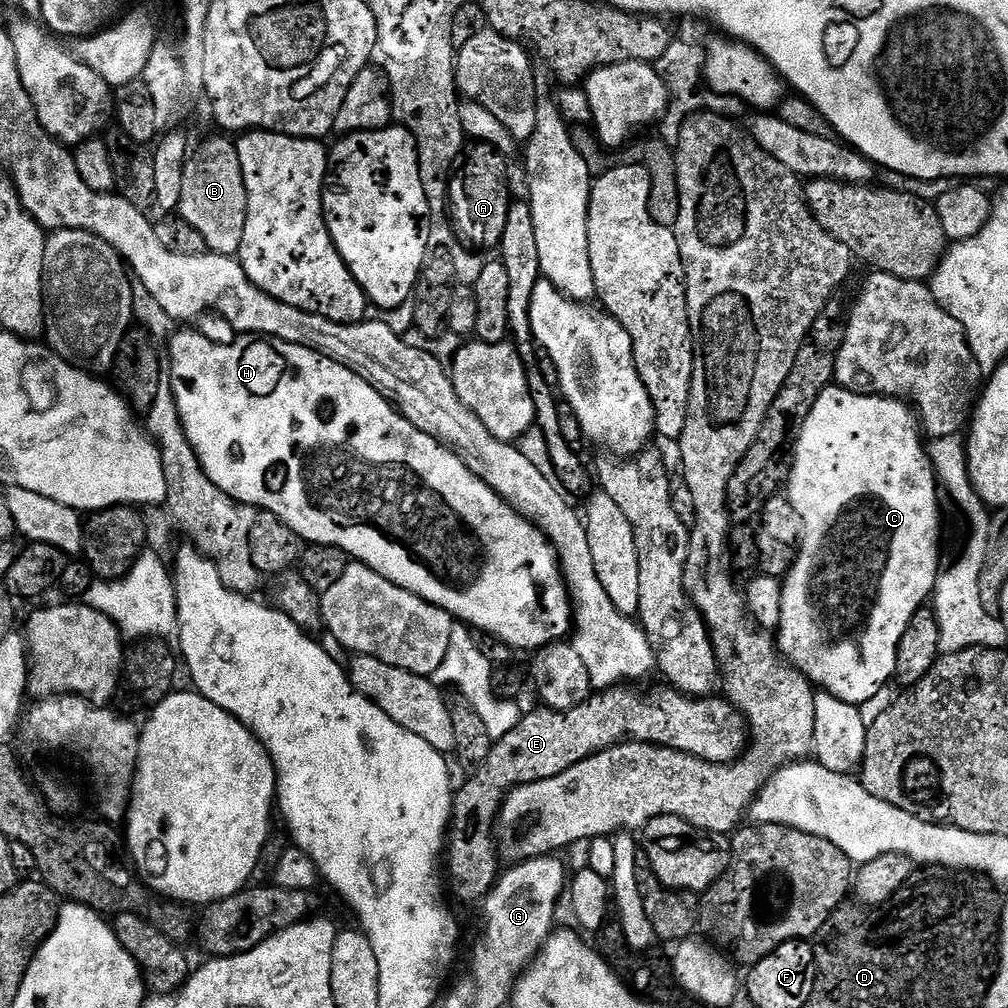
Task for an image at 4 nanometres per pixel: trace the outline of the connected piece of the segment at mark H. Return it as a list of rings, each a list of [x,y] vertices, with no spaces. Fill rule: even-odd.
[[[192,326],[181,328],[184,329],[181,332],[180,329],[173,331],[170,337],[172,389],[186,438],[198,454],[200,468],[208,475],[210,482],[214,482],[214,486],[251,508],[272,512],[308,544],[325,544],[342,549],[353,561],[373,568],[382,574],[382,578],[394,582],[394,586],[402,586],[402,590],[418,594],[426,602],[449,612],[461,625],[477,632],[486,632],[515,650],[539,650],[548,644],[563,641],[573,631],[574,609],[568,586],[564,583],[564,574],[560,571],[560,559],[556,557],[552,543],[526,518],[519,516],[499,494],[490,490],[482,478],[475,476],[451,448],[444,447],[430,434],[418,430],[385,400],[382,393],[358,378],[358,374],[301,344],[244,334],[239,337],[240,348],[227,348],[195,332]]]

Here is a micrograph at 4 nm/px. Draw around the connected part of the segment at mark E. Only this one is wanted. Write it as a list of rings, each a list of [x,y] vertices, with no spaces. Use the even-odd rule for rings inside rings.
[[[617,686],[607,690],[597,691],[595,694],[589,696],[586,702],[582,702],[582,706],[574,706],[574,710],[566,710],[565,712],[555,712],[553,708],[545,708],[543,706],[537,707],[537,712],[521,715],[518,726],[514,726],[514,730],[510,730],[510,734],[506,734],[502,739],[495,741],[488,755],[488,760],[482,762],[479,770],[471,773],[467,777],[468,781],[464,785],[457,787],[454,792],[454,827],[449,831],[446,837],[446,872],[452,875],[452,884],[450,880],[450,888],[456,891],[456,896],[464,904],[472,904],[483,901],[484,897],[491,892],[493,886],[496,885],[498,877],[501,875],[502,865],[501,857],[498,855],[498,844],[494,839],[494,821],[500,815],[500,807],[504,805],[504,800],[514,791],[515,788],[521,788],[524,784],[530,782],[542,782],[546,778],[554,778],[558,774],[562,774],[562,770],[570,770],[570,766],[578,766],[578,762],[582,762],[586,758],[590,758],[594,754],[598,754],[607,748],[613,748],[615,744],[622,744],[625,742],[635,742],[637,744],[657,744],[660,748],[673,748],[676,752],[682,754],[690,754],[694,758],[704,760],[708,764],[735,764],[741,756],[744,755],[749,743],[750,733],[748,730],[748,721],[744,719],[744,715],[731,704],[726,698],[697,698],[695,696],[686,696],[683,692],[676,691],[671,686],[663,686],[657,692],[652,692],[648,696],[648,700],[643,700],[636,692],[631,692],[631,687]]]

